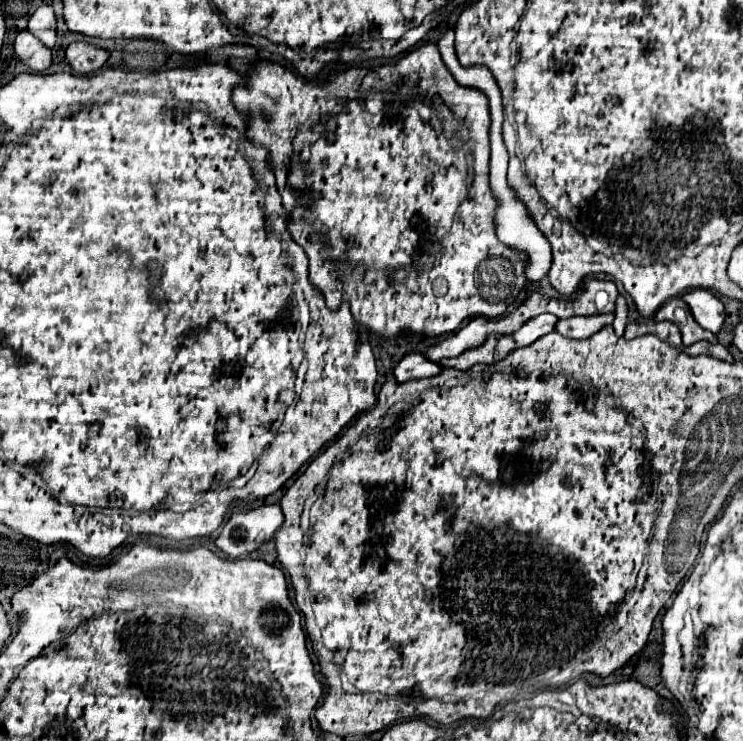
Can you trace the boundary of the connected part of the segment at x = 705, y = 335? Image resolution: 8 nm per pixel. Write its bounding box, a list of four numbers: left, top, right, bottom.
[679,315,719,347]

